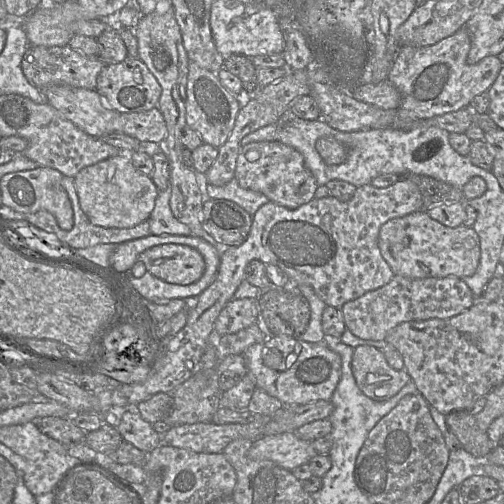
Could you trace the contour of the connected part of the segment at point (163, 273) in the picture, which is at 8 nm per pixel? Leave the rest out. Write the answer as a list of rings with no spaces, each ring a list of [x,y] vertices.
[[[162,244],[143,251],[138,256],[153,276],[177,285],[198,281],[205,271],[203,256],[194,248],[179,244]]]

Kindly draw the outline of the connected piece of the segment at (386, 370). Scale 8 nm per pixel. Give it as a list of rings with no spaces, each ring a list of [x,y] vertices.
[[[368,345],[354,348],[352,373],[362,393],[378,402],[395,396],[411,379],[405,369],[392,368],[384,352]]]

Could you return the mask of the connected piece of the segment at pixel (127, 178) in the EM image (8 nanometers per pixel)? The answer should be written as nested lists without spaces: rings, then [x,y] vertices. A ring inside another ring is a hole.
[[[118,155],[86,166],[74,180],[82,211],[92,224],[105,228],[131,228],[149,219],[159,193],[151,177],[137,170],[128,155]]]

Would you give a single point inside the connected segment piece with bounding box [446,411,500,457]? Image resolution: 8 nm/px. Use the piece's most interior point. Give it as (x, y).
(463, 425)

